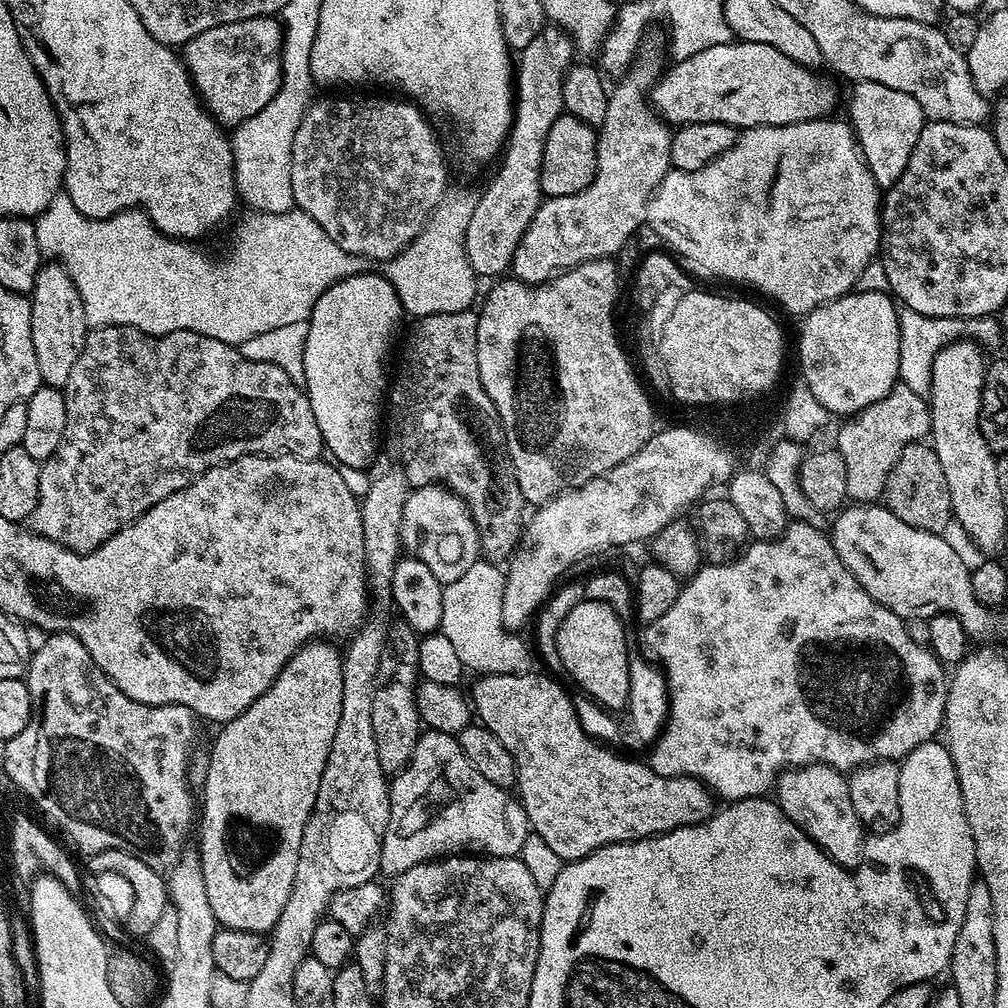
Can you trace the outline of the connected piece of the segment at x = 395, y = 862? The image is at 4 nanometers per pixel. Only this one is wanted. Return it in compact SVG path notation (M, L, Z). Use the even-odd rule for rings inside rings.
M431 730L421 733L420 737L415 737L410 749L408 765L390 780L390 810L388 828L382 838L381 873L385 877L388 875L389 878L395 878L428 860L439 860L457 854L519 857L530 834L526 810L519 799L509 789L494 786L490 778L482 778L482 774L474 770L470 758L462 754L462 746L456 736Z

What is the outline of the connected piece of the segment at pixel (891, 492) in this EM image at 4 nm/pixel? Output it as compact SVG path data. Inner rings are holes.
M917 442L898 454L898 462L894 462L894 470L890 470L886 478L882 500L899 520L906 522L906 526L914 526L918 530L943 534L953 523L950 486L946 486L942 462L938 462L938 454L931 443Z

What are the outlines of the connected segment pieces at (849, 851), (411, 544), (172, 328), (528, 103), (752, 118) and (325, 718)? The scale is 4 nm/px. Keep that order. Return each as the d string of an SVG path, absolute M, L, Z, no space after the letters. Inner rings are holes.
M827 764L793 766L780 773L774 789L775 799L786 815L823 850L831 860L843 868L853 869L864 854L865 825L861 824L850 802L850 790L845 773Z
M424 484L409 491L406 506L402 506L400 542L405 553L426 562L426 566L434 570L434 578L443 585L462 578L482 556L480 532L466 502L442 484Z
M63 190L57 192L55 198L47 204L43 212L35 217L34 223L41 257L64 265L64 269L70 274L74 286L78 286L78 294L82 294L82 306L86 310L86 322L89 329L101 328L107 324L117 324L118 326L137 328L151 336L165 336L178 330L190 330L198 334L206 334L210 338L218 338L218 342L239 346L246 342L248 338L263 334L268 330L274 330L278 326L309 320L318 298L322 298L322 294L326 294L326 290L330 286L334 286L340 280L345 280L351 276L359 276L361 272L365 271L366 260L363 256L355 256L346 250L342 250L342 246L338 246L338 242L334 242L334 238L330 238L330 234L326 234L326 230L322 230L322 226L318 226L318 222L314 222L314 218L310 218L304 212L293 210L282 214L270 214L269 212L249 211L247 215L248 217L237 226L236 233L232 236L232 249L229 250L228 256L222 257L220 261L211 260L202 249L196 248L200 246L190 246L187 240L173 240L170 236L163 236L152 225L151 218L145 212L139 210L119 212L105 220L91 220L76 209L74 202L70 202L68 193Z
M546 26L540 31L538 38L530 42L530 46L519 49L518 67L514 72L512 131L508 134L502 155L498 160L500 169L493 174L492 181L488 185L483 185L478 206L474 206L474 214L470 214L470 226L466 226L466 254L470 258L470 266L477 277L500 278L511 269L512 259L518 250L518 242L522 242L534 214L540 209L542 203L540 171L542 170L542 154L546 150L546 134L550 134L550 126L554 126L556 119L565 115L562 88L564 76L574 63L572 52L574 53L574 45L571 36L563 28L557 26Z
M754 38L748 40L737 39L731 44L719 44L718 46L710 46L710 50L698 50L698 54L694 54L685 60L676 60L673 68L663 73L660 79L656 81L650 93L651 103L657 109L657 115L663 118L665 124L669 126L679 126L681 124L693 124L694 122L722 122L729 124L731 128L743 130L745 128L757 128L758 126L786 126L794 122L806 122L807 120L822 120L833 115L832 112L836 108L836 84L835 79L827 80L824 76L819 76L816 72L811 72L806 65L800 64L796 60L786 58L786 54L782 54L782 50L774 50L772 44L763 44Z
M317 638L307 644L293 654L290 662L286 662L286 666L282 666L282 670L278 674L278 678L274 678L274 682L270 686L270 690L266 690L266 694L262 694L262 698L258 698L246 710L242 710L242 714L238 714L238 718L229 720L227 724L219 729L220 732L216 736L216 741L212 744L212 753L208 756L208 773L204 776L204 800L198 804L198 832L200 828L200 849L198 855L200 857L200 865L202 866L202 878L206 878L206 898L210 898L210 908L214 910L214 918L217 925L225 928L233 928L234 930L242 930L243 932L259 932L261 934L271 933L272 927L278 922L278 918L282 918L282 910L286 910L286 902L290 898L290 890L294 886L294 873L298 870L298 850L302 850L302 834L306 830L306 822L310 818L310 814L314 810L314 802L318 798L318 786L322 782L322 770L326 770L326 762L330 758L330 750L334 746L334 733L338 731L338 718L342 718L342 662L344 657L341 649L335 648L335 643L329 642L324 638Z

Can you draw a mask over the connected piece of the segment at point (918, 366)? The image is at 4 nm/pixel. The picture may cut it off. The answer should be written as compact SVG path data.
M903 307L899 316L899 381L910 387L914 394L927 399L932 392L934 358L945 346L959 339L979 342L983 347L996 346L1003 341L999 319L991 316L975 316L972 319L934 318Z

